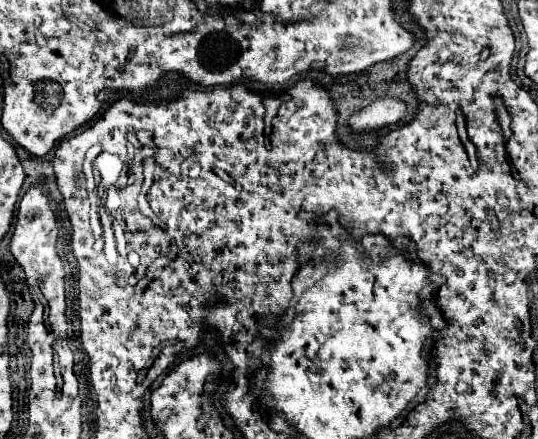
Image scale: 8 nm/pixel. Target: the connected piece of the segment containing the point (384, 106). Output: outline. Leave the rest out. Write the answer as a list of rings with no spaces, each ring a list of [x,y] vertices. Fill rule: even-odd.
[[[378,99],[372,105],[368,105],[366,109],[358,111],[350,123],[352,129],[374,129],[374,127],[384,127],[384,125],[394,125],[396,121],[400,121],[406,115],[406,107],[404,103],[396,101],[396,99]]]

